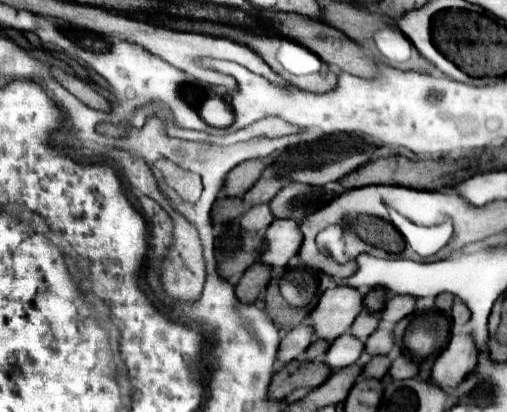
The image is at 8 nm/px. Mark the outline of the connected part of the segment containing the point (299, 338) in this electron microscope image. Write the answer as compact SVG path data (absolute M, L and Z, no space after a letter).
M298 324L296 328L292 328L280 342L280 352L278 352L278 360L280 362L290 362L294 358L300 358L304 354L304 350L312 344L314 340L314 330L310 324Z

